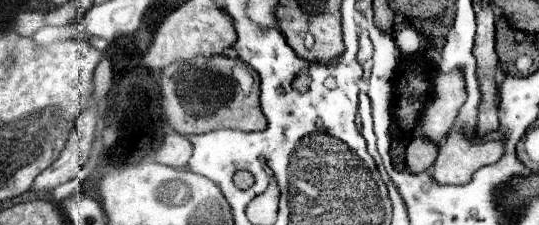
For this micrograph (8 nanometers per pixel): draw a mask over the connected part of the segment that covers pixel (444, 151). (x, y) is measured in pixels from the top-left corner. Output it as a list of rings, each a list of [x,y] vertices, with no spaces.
[[[453,130],[445,144],[439,148],[439,156],[431,168],[437,184],[467,184],[475,170],[493,164],[503,154],[503,142],[481,142],[469,144],[459,130]]]

